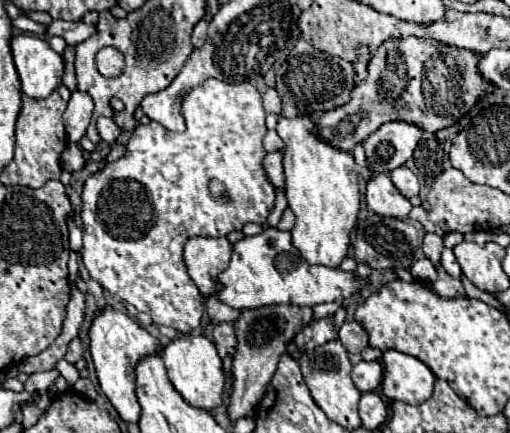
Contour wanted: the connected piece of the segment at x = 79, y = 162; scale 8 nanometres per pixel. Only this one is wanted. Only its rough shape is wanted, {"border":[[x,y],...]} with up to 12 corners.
{"border":[[68,144],[62,154],[62,168],[76,172],[84,168],[78,144]]}

